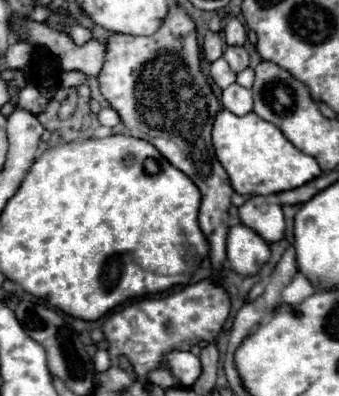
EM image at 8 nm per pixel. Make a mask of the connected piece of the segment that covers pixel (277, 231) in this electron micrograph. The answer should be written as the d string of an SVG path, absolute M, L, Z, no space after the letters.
M252 196L240 208L240 220L244 226L252 228L260 238L268 244L280 242L284 238L284 214L274 198L268 196Z

